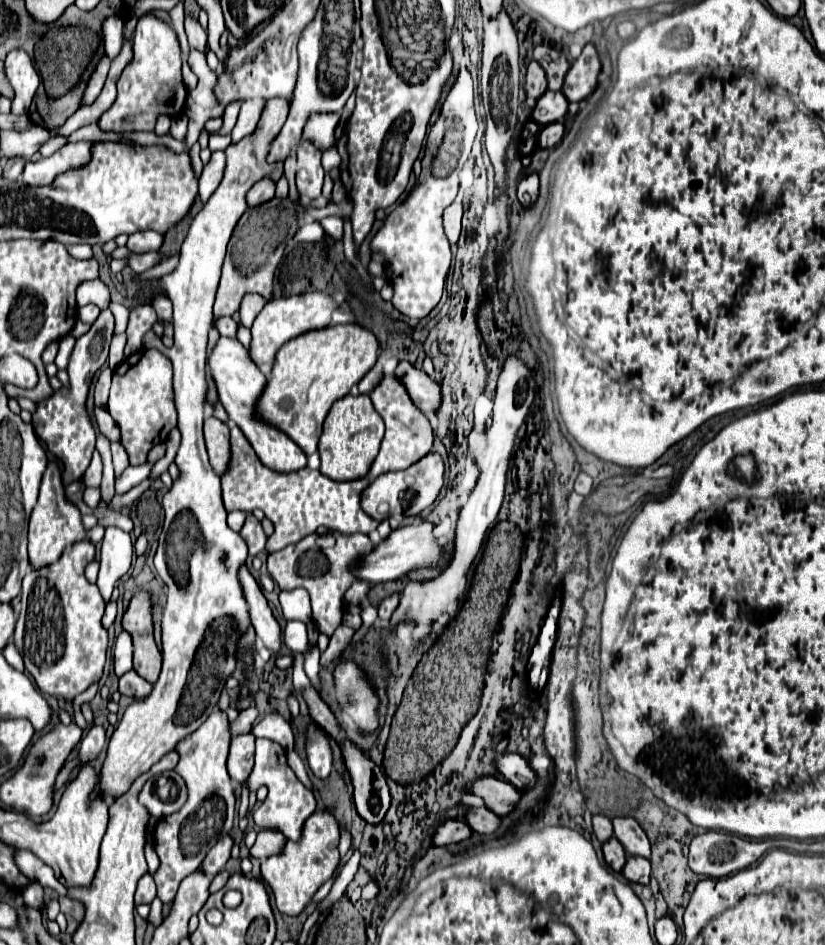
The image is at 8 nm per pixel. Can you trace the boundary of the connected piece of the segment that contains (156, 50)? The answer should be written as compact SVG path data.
M147 13L139 17L137 27L135 27L135 39L133 39L133 61L125 67L117 81L117 99L111 105L109 111L105 111L99 117L99 127L103 131L153 131L155 121L159 115L169 115L175 117L183 111L185 99L187 99L187 89L181 79L181 49L175 31L165 23L163 19L155 17L153 13Z

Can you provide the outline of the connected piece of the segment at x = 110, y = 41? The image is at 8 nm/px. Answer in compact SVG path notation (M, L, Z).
M111 15L103 21L101 37L103 37L103 47L109 59L113 59L121 49L121 27L123 27L123 19L117 15Z

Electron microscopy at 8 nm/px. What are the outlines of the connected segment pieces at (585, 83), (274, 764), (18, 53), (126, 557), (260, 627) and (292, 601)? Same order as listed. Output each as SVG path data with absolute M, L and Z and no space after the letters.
M585 45L583 53L577 57L575 63L571 63L565 83L561 87L561 93L567 97L567 101L583 101L597 85L597 75L601 71L601 63L595 51L595 45Z
M257 739L257 751L255 751L255 767L249 777L249 789L257 791L261 785L267 785L269 795L263 801L263 805L255 811L255 825L267 827L267 829L279 829L285 833L287 839L295 841L299 839L303 831L303 823L313 815L315 811L315 797L309 789L299 783L295 773L285 763L285 751L273 743L271 739Z
M13 49L7 59L5 59L5 75L15 91L13 103L11 103L11 113L21 115L29 109L33 95L41 83L41 77L31 57L23 49Z
M107 527L99 551L101 569L97 577L97 587L105 603L109 603L117 579L121 579L129 571L131 559L133 559L133 541L129 533L117 527Z
M243 563L243 567L239 567L239 583L243 583L243 593L245 593L245 599L247 599L247 605L249 605L251 625L255 627L257 637L259 637L271 651L279 651L281 645L283 645L283 643L281 643L281 627L279 627L279 623L275 621L275 617L273 617L273 613L271 613L271 609L269 609L269 605L267 605L267 599L265 599L263 593L261 593L259 583L257 583L255 577L249 573L249 569L245 567L245 563Z
M281 591L279 595L285 619L309 621L309 595L307 591Z

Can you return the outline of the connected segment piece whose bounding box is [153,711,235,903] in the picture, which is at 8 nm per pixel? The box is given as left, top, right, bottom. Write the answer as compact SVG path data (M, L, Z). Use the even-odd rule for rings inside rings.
M213 711L207 721L199 727L199 731L193 731L191 735L187 735L187 739L183 739L183 743L179 743L179 747L175 749L179 753L179 763L175 767L175 771L185 779L187 783L187 803L173 815L161 817L155 823L155 831L153 831L153 847L155 853L159 855L159 869L153 873L155 885L157 885L157 897L163 903L171 903L179 883L191 875L191 871L195 871L207 851L217 843L217 839L221 835L227 835L233 827L233 813L235 813L235 795L233 795L233 787L231 787L231 779L227 773L227 755L229 755L229 743L231 743L231 735L229 735L229 719L225 717L223 711Z

